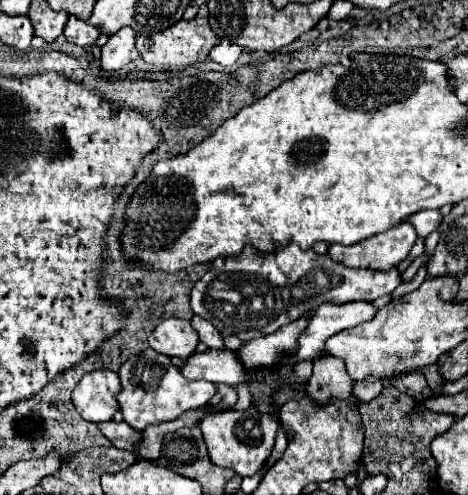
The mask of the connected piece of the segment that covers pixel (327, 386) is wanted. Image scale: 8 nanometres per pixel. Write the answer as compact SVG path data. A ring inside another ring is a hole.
M321 355L313 359L313 375L307 381L307 393L317 403L327 403L327 399L349 399L353 381L347 375L345 363L337 357Z

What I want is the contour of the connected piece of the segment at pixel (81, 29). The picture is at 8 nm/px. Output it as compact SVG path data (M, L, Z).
M73 15L69 17L67 25L65 25L65 39L75 43L75 45L93 45L97 41L97 37L101 35L101 29L99 27L91 27L89 23L81 21L81 19L75 19Z

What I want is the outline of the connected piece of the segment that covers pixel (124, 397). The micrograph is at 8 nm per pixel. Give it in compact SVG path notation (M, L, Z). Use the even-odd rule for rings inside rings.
M151 347L139 355L131 355L119 369L121 391L117 395L123 421L133 429L143 431L143 427L171 421L189 409L199 409L209 403L215 395L215 385L207 381L189 381L183 377L181 369L171 363L171 357L153 351Z

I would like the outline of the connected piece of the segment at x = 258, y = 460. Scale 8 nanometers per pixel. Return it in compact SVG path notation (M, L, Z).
M249 407L245 411L237 409L227 409L227 411L217 411L209 413L201 423L205 445L209 449L209 457L215 465L233 469L237 475L247 477L259 471L265 463L265 459L271 455L271 449L275 445L277 429L279 429L279 419L269 413L261 413L255 407Z

